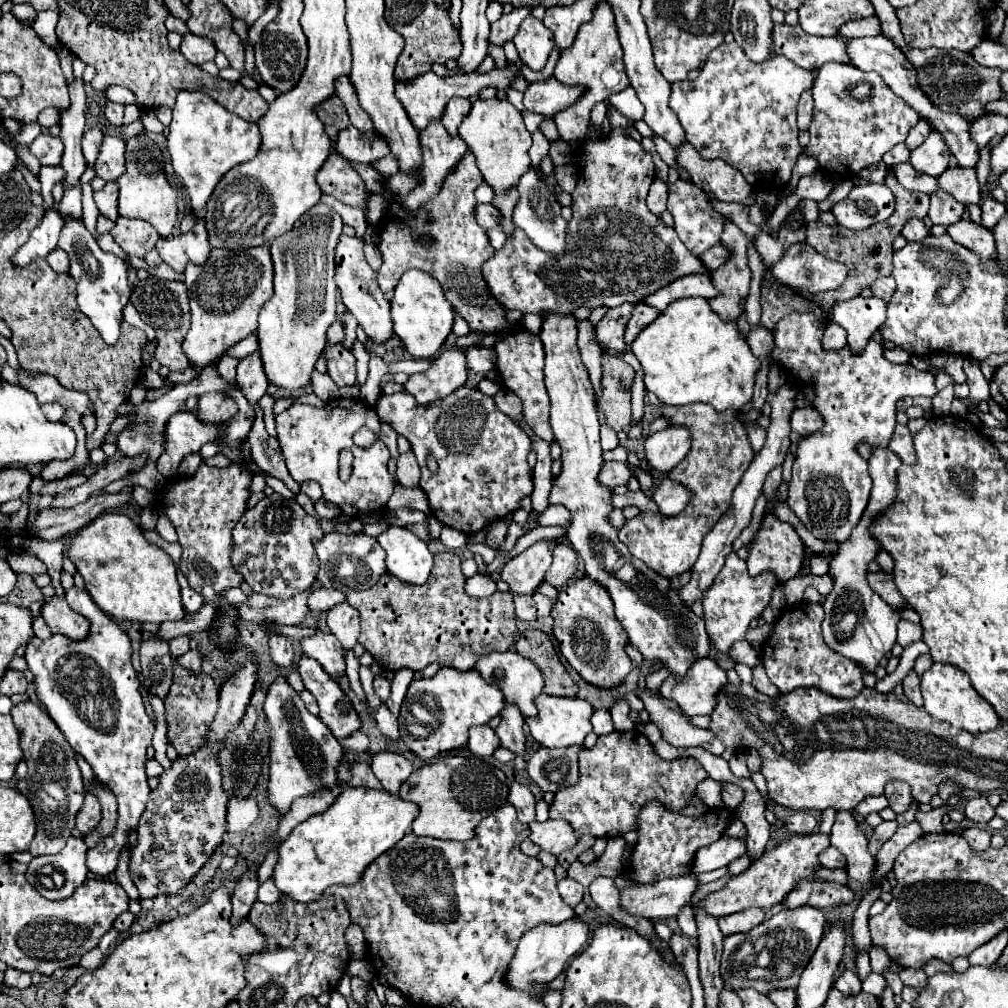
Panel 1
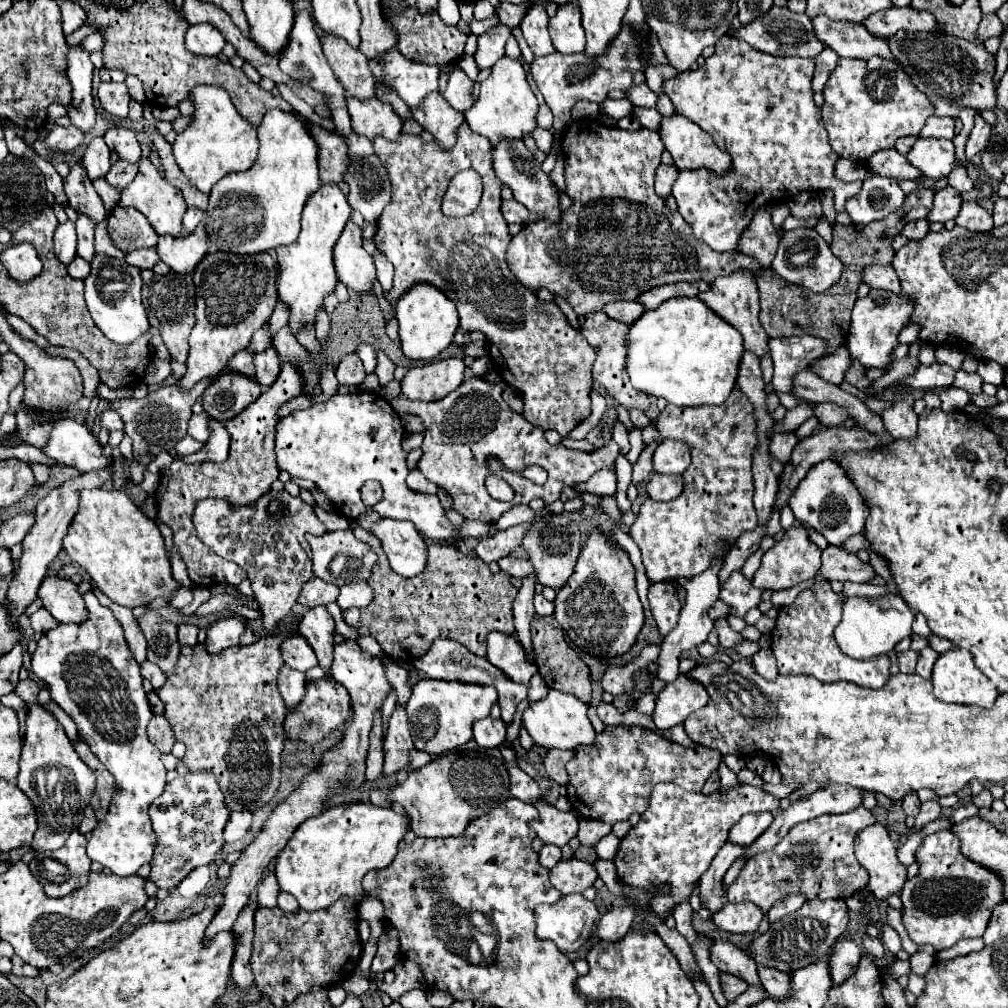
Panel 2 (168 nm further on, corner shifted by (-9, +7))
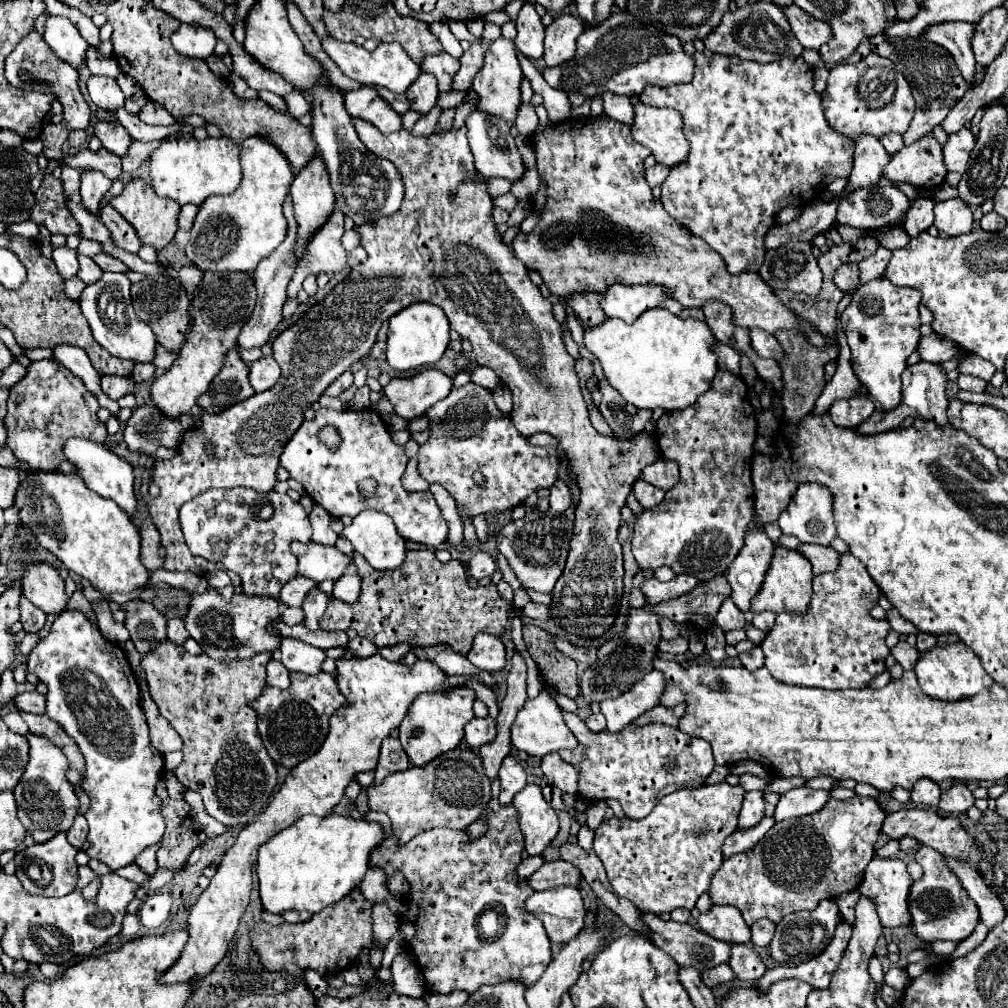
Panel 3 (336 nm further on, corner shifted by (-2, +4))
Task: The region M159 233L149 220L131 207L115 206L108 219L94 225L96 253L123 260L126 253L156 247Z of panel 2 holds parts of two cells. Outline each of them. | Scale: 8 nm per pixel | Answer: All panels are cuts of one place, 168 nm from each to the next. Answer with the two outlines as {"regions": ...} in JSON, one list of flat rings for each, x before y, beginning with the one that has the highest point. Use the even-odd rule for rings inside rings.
{"regions":[[[121,205,115,206,108,213,107,231,112,244,126,253,156,247,160,237,143,214,134,208]],[[108,219,94,225,94,248,96,253,104,254,112,258,123,260,126,257,126,252,122,252,119,248,113,245,113,241,107,231]]]}

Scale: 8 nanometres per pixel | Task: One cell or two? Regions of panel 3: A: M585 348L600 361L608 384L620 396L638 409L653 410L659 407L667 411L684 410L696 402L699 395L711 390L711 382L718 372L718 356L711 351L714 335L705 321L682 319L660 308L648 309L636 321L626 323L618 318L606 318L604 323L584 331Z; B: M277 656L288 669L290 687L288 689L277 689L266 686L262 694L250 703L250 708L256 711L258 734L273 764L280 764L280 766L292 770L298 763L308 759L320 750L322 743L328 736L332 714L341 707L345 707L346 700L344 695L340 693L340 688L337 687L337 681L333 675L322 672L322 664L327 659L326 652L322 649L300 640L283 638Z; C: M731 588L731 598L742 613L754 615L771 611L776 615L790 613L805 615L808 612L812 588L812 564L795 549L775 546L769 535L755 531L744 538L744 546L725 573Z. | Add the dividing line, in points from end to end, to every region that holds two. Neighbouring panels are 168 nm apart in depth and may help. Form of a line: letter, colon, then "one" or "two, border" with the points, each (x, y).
A: one
B: two, border (289, 672), (291, 670), (307, 674), (321, 672)
C: two, border (775, 546), (763, 583), (750, 601), (750, 610)

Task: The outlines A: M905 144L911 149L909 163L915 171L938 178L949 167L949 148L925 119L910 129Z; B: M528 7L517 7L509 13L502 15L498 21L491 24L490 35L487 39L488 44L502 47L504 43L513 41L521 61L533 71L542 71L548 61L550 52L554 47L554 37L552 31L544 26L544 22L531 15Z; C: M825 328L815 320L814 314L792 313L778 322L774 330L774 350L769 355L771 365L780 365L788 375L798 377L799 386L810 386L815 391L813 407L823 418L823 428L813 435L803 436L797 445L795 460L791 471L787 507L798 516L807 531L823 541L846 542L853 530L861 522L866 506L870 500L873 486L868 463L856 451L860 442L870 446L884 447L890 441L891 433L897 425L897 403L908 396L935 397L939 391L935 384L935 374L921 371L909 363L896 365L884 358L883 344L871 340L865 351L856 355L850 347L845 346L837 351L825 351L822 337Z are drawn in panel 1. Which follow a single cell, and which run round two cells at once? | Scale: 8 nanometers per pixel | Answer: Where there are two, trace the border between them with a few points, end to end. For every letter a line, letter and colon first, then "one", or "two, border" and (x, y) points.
A: two, border (934, 129), (918, 146), (911, 150)
B: two, border (530, 15), (519, 25), (512, 37), (513, 40)
C: one

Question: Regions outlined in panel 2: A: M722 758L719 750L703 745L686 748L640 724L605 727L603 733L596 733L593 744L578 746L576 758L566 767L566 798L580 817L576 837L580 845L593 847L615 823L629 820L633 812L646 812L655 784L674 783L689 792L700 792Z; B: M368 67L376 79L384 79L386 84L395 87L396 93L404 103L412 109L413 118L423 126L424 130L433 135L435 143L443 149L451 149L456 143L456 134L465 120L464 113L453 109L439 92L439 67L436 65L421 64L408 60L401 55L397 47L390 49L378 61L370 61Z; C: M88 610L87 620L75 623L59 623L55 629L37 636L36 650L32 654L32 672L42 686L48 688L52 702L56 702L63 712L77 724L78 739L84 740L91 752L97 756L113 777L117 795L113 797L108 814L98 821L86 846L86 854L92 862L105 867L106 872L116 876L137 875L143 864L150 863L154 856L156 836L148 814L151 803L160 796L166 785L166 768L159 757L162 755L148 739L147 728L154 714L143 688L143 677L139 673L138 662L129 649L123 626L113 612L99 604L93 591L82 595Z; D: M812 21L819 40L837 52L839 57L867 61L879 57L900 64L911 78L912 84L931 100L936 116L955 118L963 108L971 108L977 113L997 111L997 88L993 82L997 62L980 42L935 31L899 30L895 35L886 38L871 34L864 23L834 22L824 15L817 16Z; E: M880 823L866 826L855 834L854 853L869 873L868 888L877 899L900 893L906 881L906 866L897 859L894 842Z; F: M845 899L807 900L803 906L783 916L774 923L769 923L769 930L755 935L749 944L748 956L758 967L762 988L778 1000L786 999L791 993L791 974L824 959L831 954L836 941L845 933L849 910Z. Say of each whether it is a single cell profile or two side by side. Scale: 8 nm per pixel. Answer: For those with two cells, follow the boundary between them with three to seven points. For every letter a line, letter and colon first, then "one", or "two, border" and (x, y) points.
A: two, border (580, 817), (600, 819), (612, 824)
B: two, border (437, 92), (431, 92), (418, 107), (411, 108)
C: one
D: two, border (889, 38), (890, 50), (900, 63)
E: one
F: two, border (758, 967), (760, 965), (768, 966), (790, 975)

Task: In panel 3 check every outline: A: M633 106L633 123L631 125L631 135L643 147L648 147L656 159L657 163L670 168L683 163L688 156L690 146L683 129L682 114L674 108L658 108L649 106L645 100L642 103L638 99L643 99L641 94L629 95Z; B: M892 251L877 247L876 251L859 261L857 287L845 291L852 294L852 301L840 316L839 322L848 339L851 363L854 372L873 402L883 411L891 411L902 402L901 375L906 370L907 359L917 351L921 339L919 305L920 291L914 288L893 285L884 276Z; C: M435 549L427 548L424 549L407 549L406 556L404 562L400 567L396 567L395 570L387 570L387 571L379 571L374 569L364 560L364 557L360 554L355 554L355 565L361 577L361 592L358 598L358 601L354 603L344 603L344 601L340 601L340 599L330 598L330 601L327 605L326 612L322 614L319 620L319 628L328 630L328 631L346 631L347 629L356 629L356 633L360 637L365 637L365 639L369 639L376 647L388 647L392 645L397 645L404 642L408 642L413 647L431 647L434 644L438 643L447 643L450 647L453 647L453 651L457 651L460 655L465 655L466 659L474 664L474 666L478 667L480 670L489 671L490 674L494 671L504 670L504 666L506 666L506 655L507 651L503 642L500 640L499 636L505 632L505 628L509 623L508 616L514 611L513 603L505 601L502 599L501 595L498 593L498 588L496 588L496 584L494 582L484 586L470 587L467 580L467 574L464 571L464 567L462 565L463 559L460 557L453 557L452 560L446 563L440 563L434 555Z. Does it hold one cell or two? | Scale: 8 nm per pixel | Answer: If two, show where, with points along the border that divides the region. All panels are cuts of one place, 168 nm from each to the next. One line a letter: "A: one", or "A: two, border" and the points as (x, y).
A: one
B: two, border (883, 276), (866, 281), (852, 294)
C: two, border (498, 636), (488, 632), (479, 632), (471, 641), (471, 648), (466, 655)

